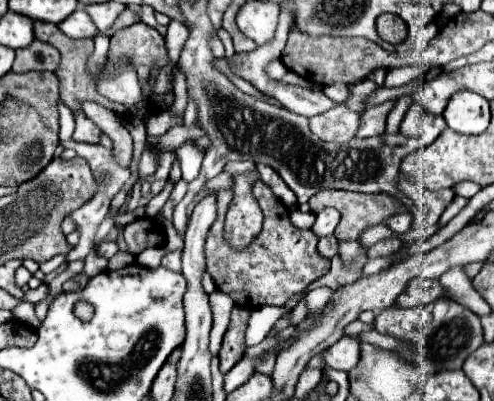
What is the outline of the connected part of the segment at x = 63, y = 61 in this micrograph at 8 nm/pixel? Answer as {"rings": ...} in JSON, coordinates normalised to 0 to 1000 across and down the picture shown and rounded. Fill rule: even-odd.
{"rings":[[[69,52],[69,92],[85,97],[89,107],[105,107],[121,127],[121,162],[109,177],[109,187],[121,202],[121,247],[134,262],[142,262],[146,277],[162,277],[166,252],[190,252],[190,257],[202,257],[206,267],[215,267],[223,277],[235,277],[243,287],[259,287],[263,272],[239,267],[239,257],[223,257],[215,242],[194,232],[194,207],[198,202],[190,202],[174,177],[174,152],[186,137],[186,97],[138,97],[126,77],[117,77],[117,67],[109,57],[93,57],[93,52]]]}

